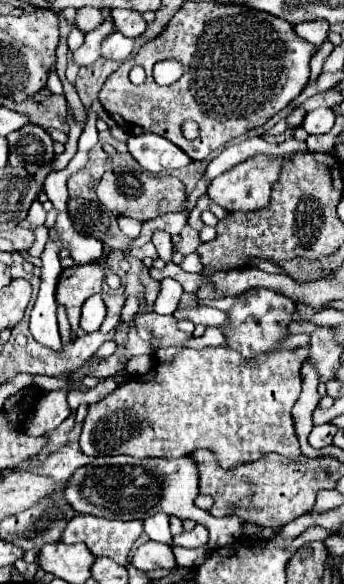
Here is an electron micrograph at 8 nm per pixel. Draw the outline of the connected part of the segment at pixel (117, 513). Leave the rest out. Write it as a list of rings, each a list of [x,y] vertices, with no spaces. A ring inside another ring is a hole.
[[[97,456],[89,464],[73,472],[63,488],[65,500],[73,506],[75,512],[101,516],[107,520],[145,520],[157,512],[167,516],[177,516],[179,520],[191,518],[209,528],[211,548],[227,546],[241,540],[243,520],[235,518],[213,518],[209,512],[195,508],[193,500],[199,494],[197,490],[199,476],[197,466],[191,458],[183,456],[177,460],[163,458],[145,458],[137,460],[131,456]]]

